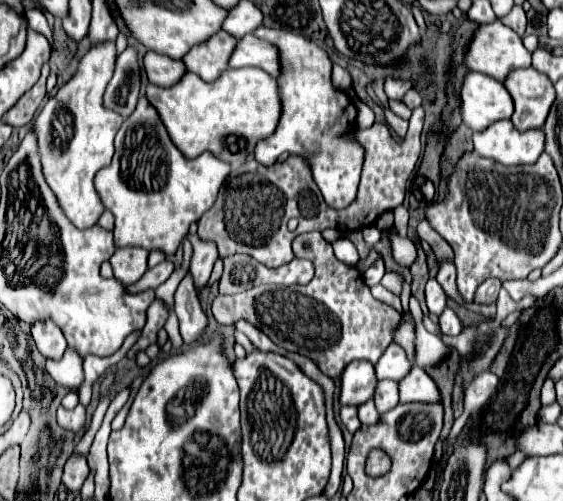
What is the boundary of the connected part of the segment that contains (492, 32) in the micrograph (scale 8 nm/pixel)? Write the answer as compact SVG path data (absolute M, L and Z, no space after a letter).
M495 21L491 25L479 25L475 29L469 49L465 53L465 67L469 71L479 71L497 81L503 81L509 71L519 67L531 67L531 53L523 47L521 37L513 29L505 27L501 21Z

